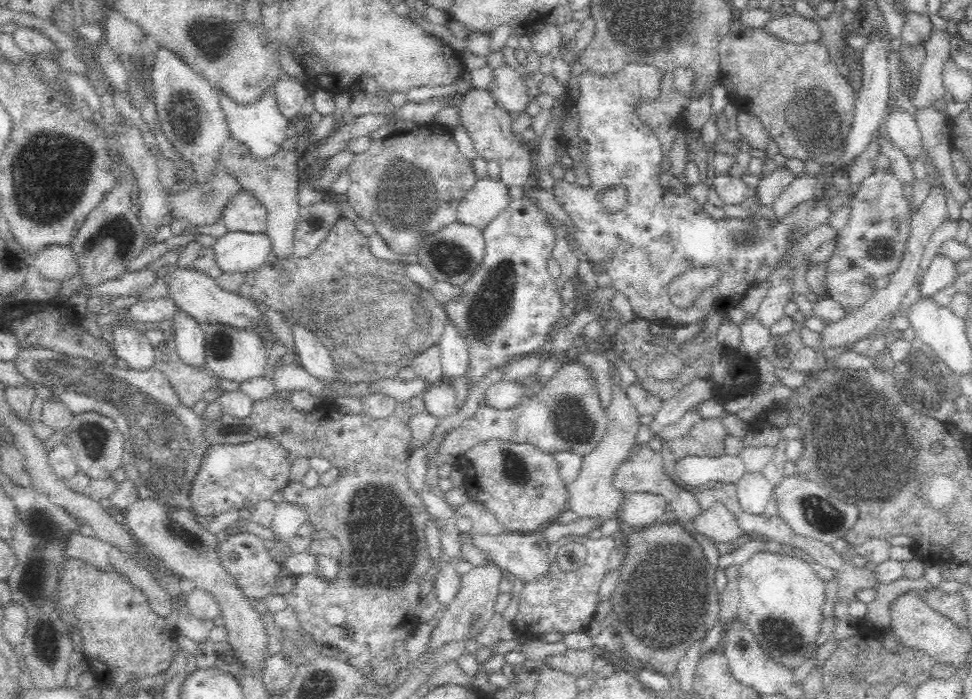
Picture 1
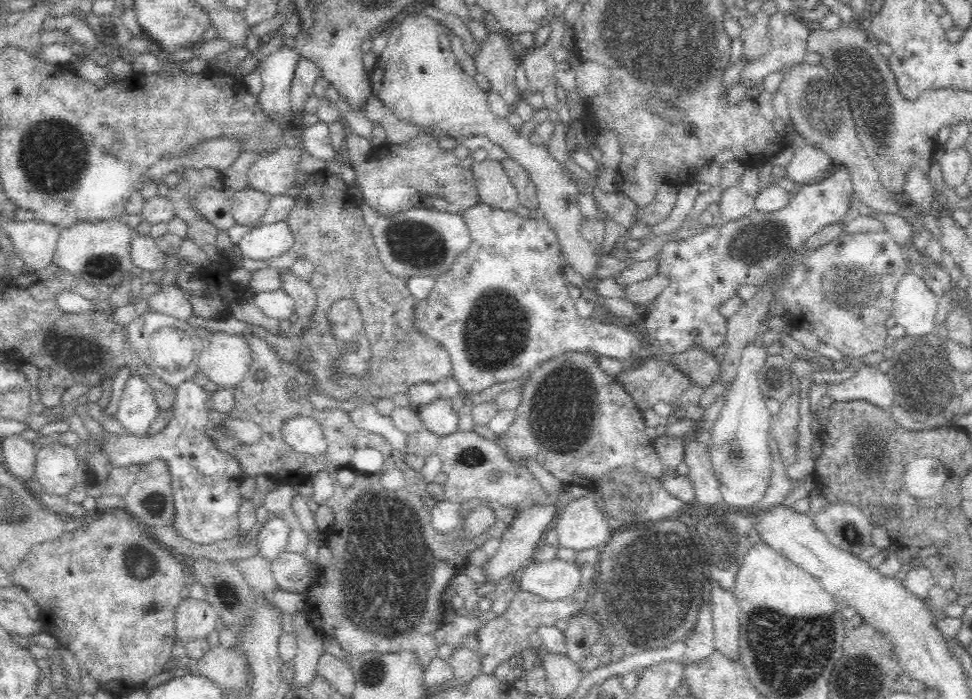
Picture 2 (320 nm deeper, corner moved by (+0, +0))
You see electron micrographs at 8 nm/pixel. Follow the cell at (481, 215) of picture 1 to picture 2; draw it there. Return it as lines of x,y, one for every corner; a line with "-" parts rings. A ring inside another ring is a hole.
488,158
469,166
475,185
477,202
490,208
515,212
520,206
517,191
504,173
499,161

